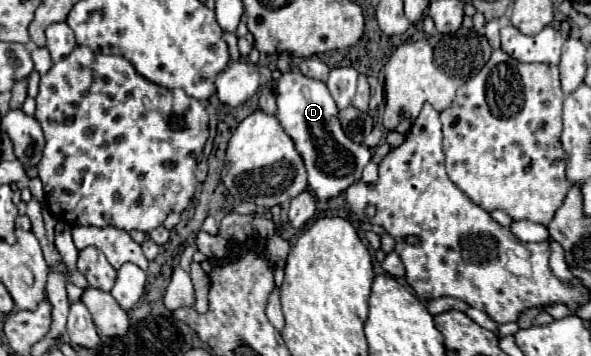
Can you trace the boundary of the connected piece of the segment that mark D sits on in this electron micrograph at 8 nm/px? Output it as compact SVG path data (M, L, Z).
M289 69L283 71L275 86L276 117L285 133L295 141L295 149L305 161L305 169L309 173L309 189L317 199L329 199L343 193L355 179L361 179L361 171L371 159L369 147L353 143L343 133L337 119L339 109L325 83L305 77L301 71Z

